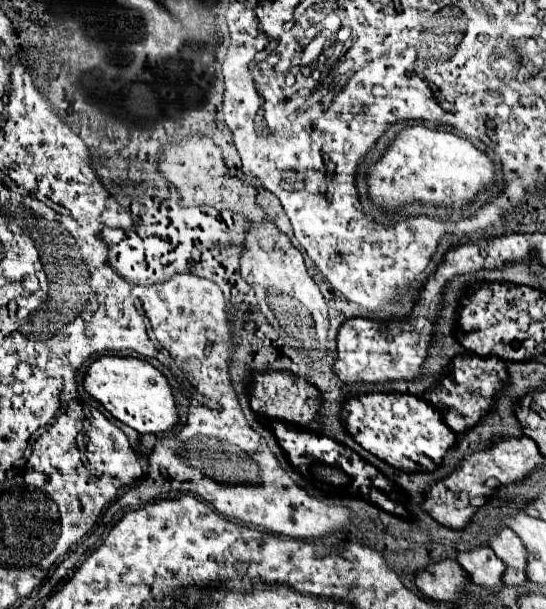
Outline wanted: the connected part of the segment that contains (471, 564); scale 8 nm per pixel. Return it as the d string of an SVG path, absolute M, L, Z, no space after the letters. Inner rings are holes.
M486 545L458 553L458 563L468 573L468 577L476 581L476 585L504 585L502 573L506 565Z

